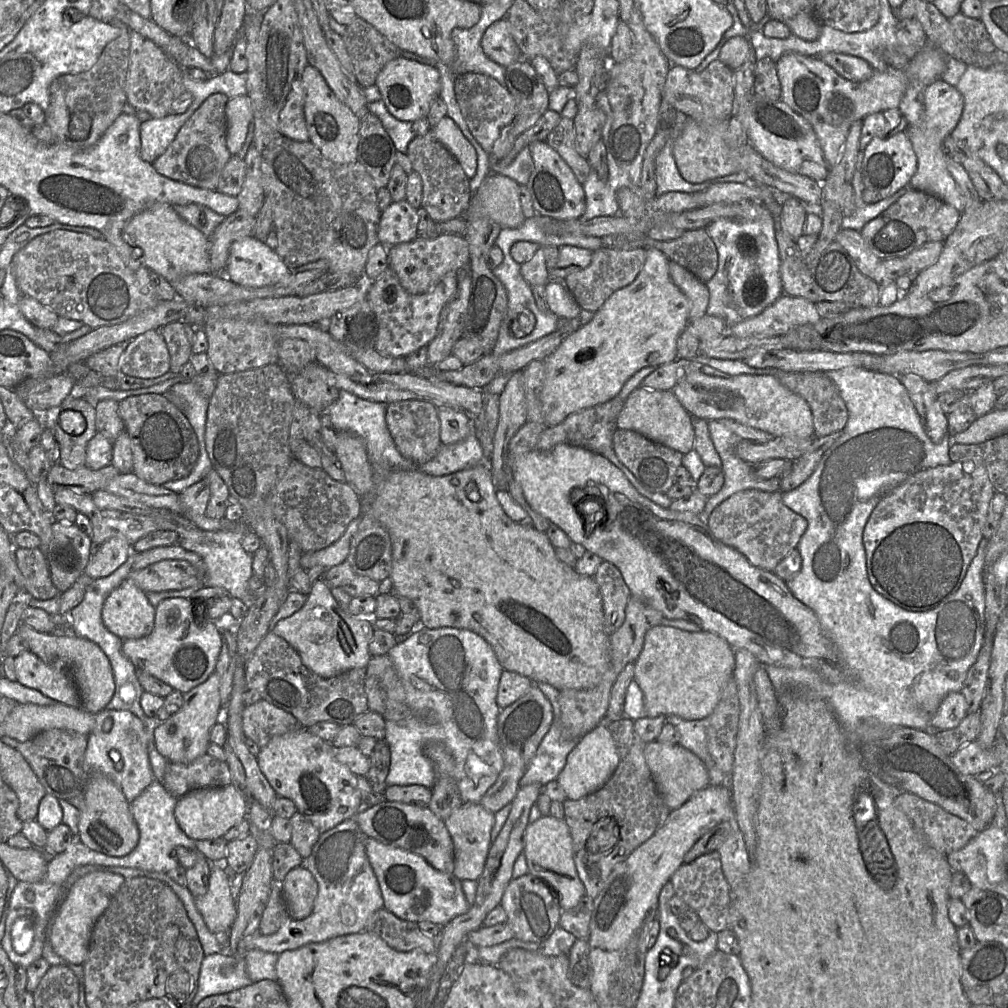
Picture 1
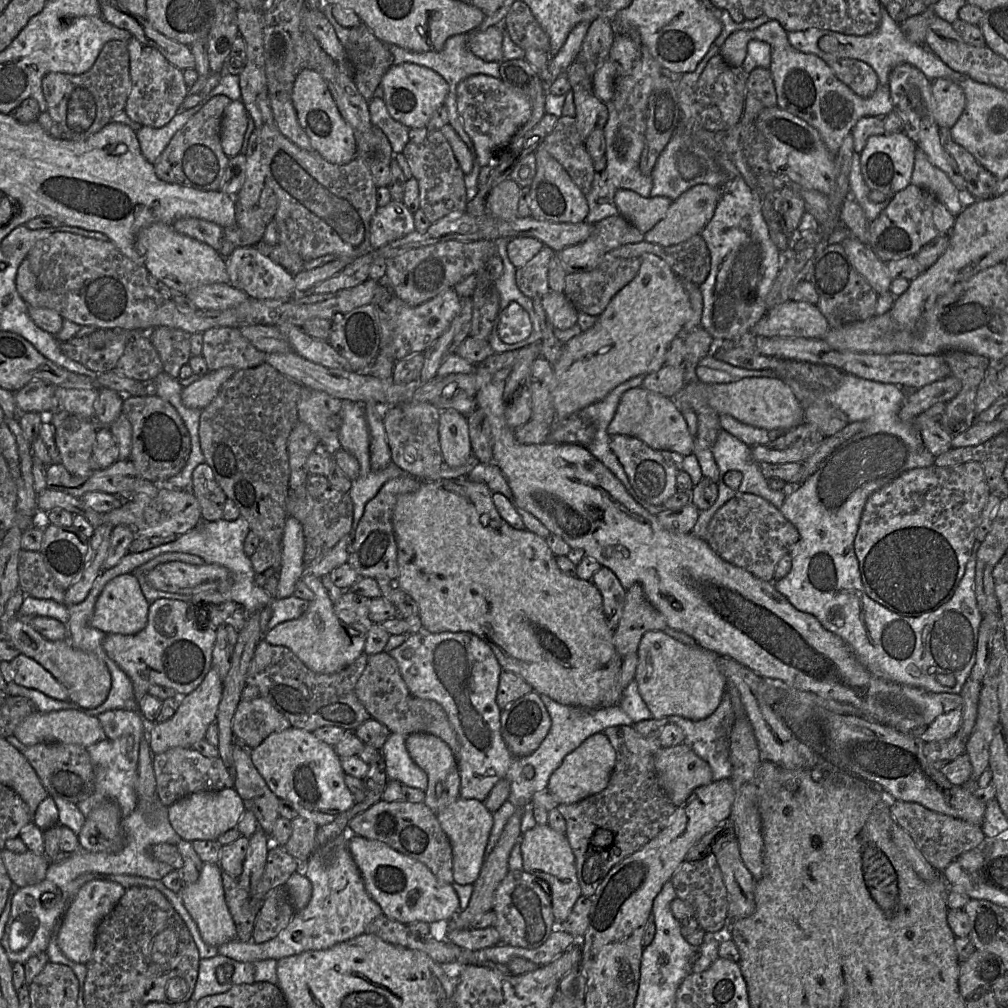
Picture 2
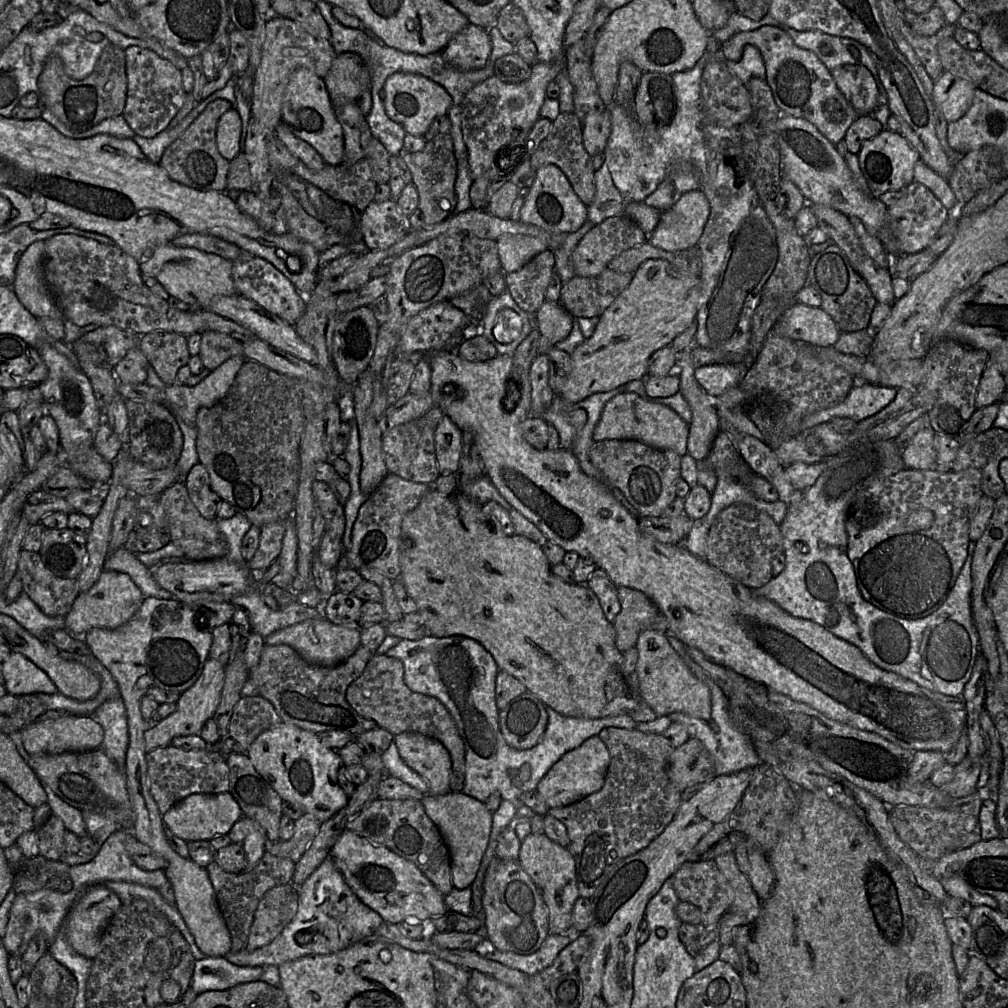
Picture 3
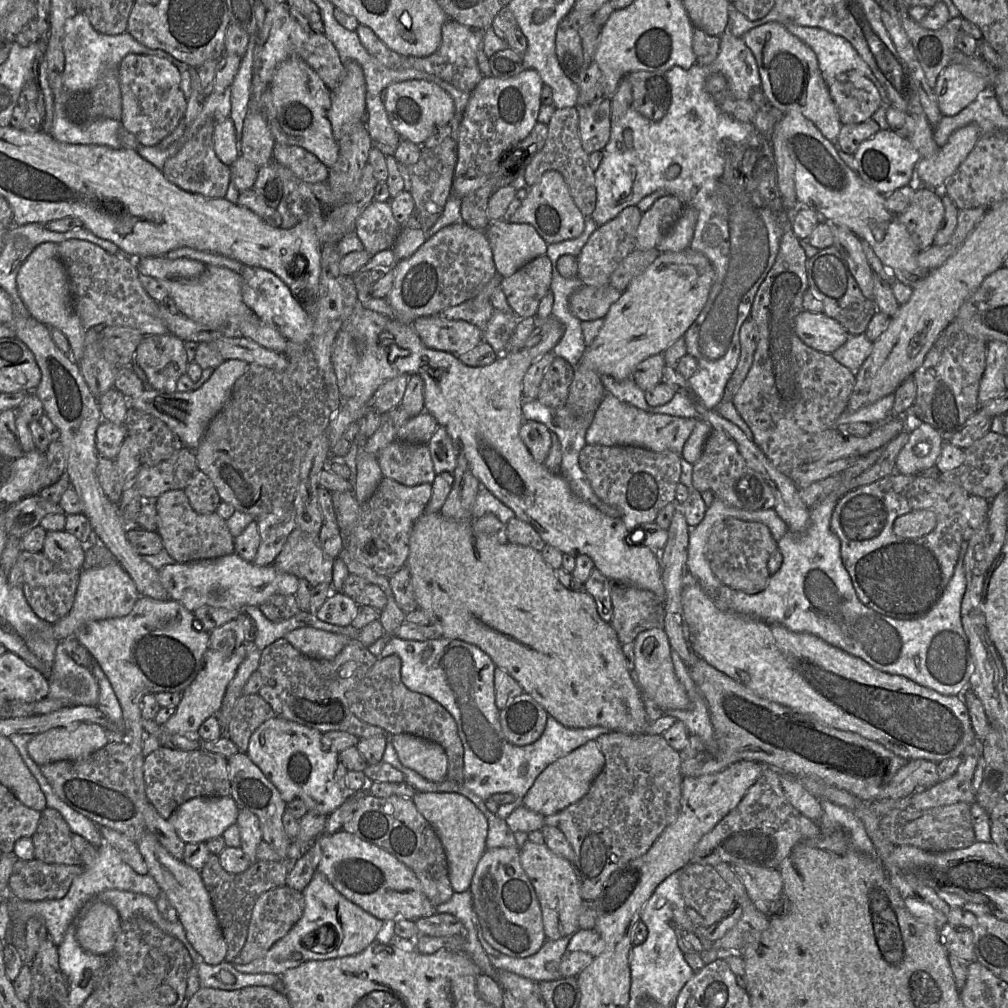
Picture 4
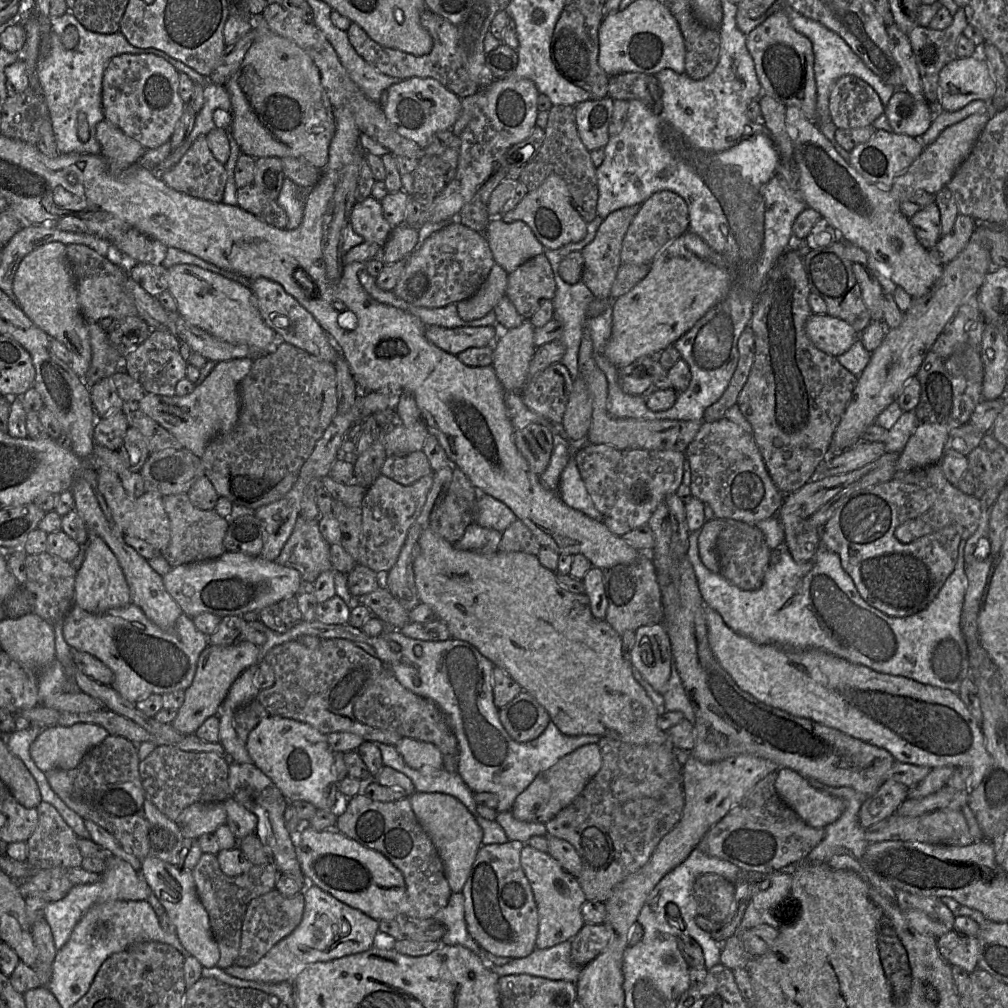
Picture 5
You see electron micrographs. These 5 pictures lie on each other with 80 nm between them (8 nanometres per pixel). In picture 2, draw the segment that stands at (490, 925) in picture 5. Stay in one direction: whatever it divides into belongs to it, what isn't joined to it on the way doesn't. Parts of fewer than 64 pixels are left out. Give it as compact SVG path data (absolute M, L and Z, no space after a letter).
M509 870L496 889L492 911L496 914L494 927L499 932L502 944L535 949L553 931L555 919L548 885L523 870Z

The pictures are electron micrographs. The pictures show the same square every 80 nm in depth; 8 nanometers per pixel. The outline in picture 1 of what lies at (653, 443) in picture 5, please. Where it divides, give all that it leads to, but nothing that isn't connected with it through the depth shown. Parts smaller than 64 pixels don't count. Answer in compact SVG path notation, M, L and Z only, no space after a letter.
M638 387L625 400L617 417L616 425L617 429L636 431L646 438L674 449L683 455L694 448L695 433L692 427L692 416L671 391L652 391Z

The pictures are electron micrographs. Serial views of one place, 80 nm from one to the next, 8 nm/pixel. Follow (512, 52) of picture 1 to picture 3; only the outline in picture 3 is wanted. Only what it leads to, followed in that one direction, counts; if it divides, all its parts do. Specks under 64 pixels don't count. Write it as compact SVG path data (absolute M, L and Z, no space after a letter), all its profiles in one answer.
M469 24L450 39L441 55L448 66L472 71L487 65L491 50L488 29Z

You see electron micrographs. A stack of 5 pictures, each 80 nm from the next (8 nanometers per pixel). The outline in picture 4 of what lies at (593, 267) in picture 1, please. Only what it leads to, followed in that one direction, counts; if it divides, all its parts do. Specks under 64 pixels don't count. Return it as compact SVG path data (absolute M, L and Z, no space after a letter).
M584 284L570 296L569 308L581 321L604 318L622 293L610 284L600 287Z

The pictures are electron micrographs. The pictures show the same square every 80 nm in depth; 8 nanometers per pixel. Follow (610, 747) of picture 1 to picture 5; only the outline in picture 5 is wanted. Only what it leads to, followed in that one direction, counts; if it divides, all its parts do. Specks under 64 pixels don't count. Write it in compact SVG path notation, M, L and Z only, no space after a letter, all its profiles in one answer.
M587 744L561 758L556 764L540 772L533 782L515 799L511 813L521 822L546 824L567 807L598 773L602 765L598 744Z

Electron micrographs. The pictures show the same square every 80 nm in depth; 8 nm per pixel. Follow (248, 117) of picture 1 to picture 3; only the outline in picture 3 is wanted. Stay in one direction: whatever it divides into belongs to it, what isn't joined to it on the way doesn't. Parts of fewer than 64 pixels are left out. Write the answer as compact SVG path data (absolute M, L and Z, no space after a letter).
M231 107L220 117L216 130L217 150L229 162L239 154L241 131L242 122L239 113Z

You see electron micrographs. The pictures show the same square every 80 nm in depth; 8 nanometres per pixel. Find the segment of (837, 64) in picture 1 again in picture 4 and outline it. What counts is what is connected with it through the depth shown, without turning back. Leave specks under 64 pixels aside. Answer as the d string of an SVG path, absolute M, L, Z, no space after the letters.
M855 70L838 74L829 90L842 125L865 122L882 105L874 84Z

